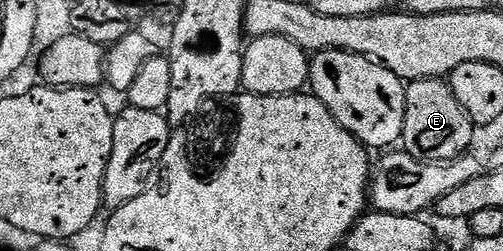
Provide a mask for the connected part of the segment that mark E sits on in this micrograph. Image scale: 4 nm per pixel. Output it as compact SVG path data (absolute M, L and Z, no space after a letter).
M447 79L414 80L405 87L403 151L431 164L453 160L465 155L472 147L474 125L470 114L462 110L462 102L454 98L454 90Z

